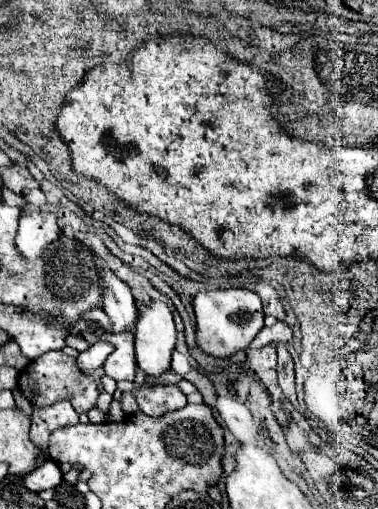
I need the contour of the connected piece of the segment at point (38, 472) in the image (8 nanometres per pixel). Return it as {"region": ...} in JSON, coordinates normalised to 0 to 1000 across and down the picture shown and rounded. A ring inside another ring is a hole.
{"region":[[[116,904],[95,923],[63,939],[63,955],[85,967],[148,959],[164,947],[164,927],[143,904]]]}

